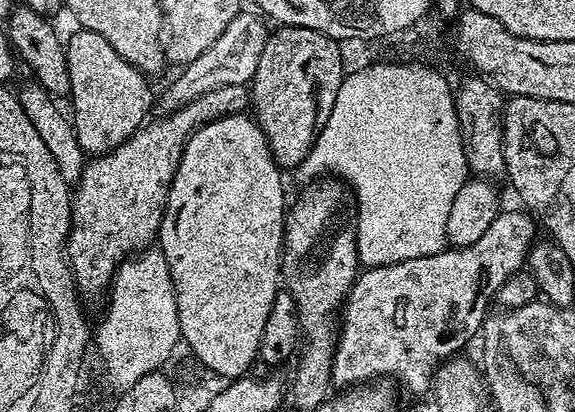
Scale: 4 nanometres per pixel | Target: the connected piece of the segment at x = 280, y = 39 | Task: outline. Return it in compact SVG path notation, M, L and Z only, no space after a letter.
M278 26L263 45L263 57L251 80L251 115L263 129L277 166L282 169L300 168L309 156L317 134L323 129L331 109L335 109L335 97L339 97L339 85L345 80L347 66L341 56L342 44L330 35L306 27Z

